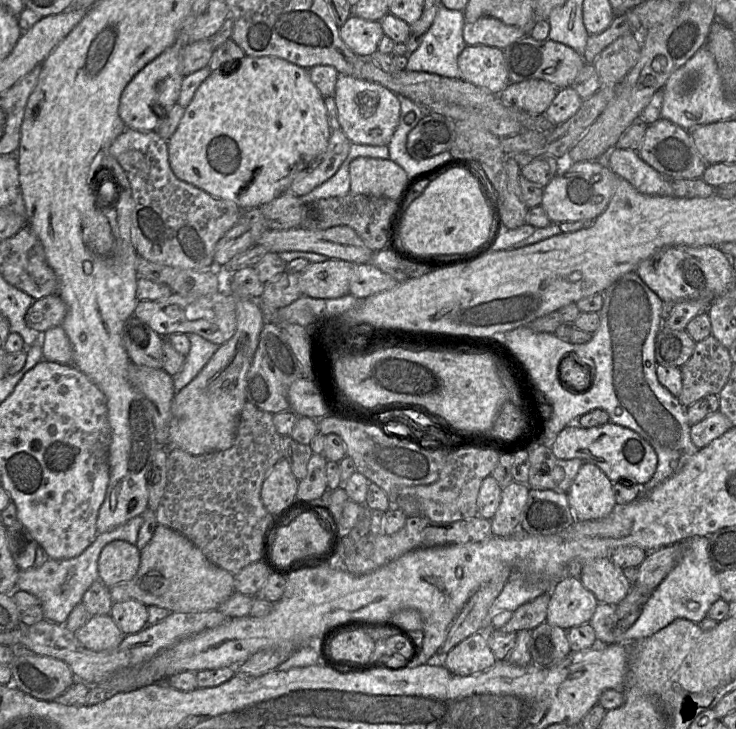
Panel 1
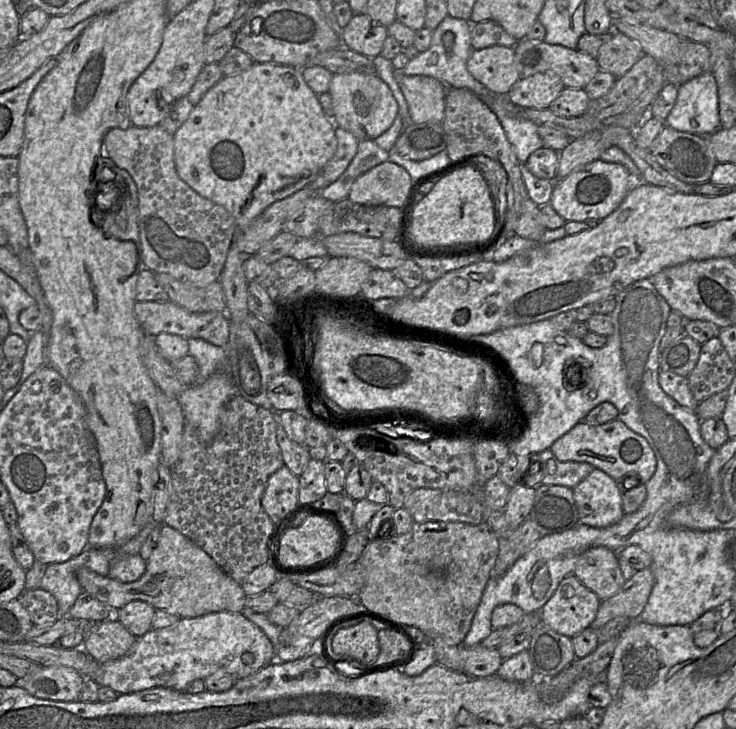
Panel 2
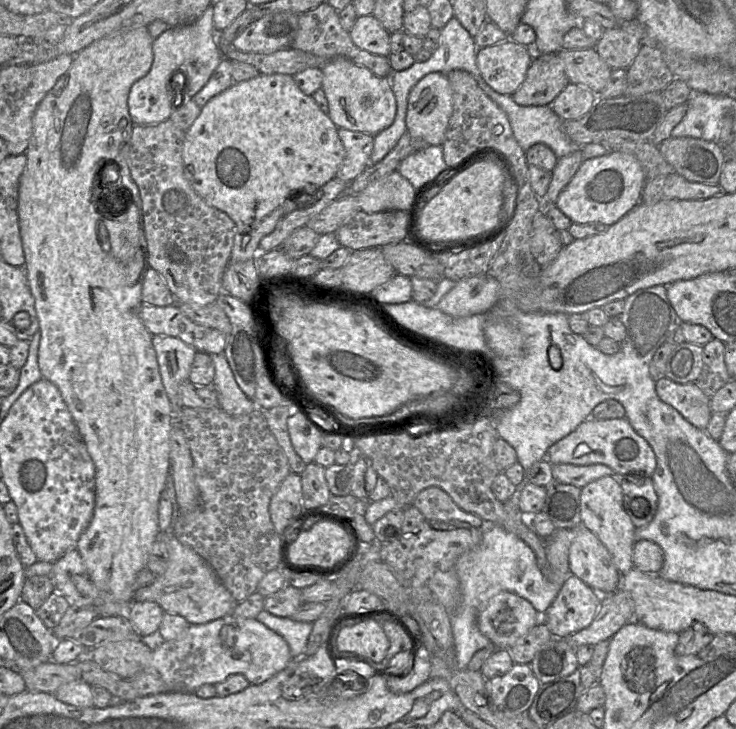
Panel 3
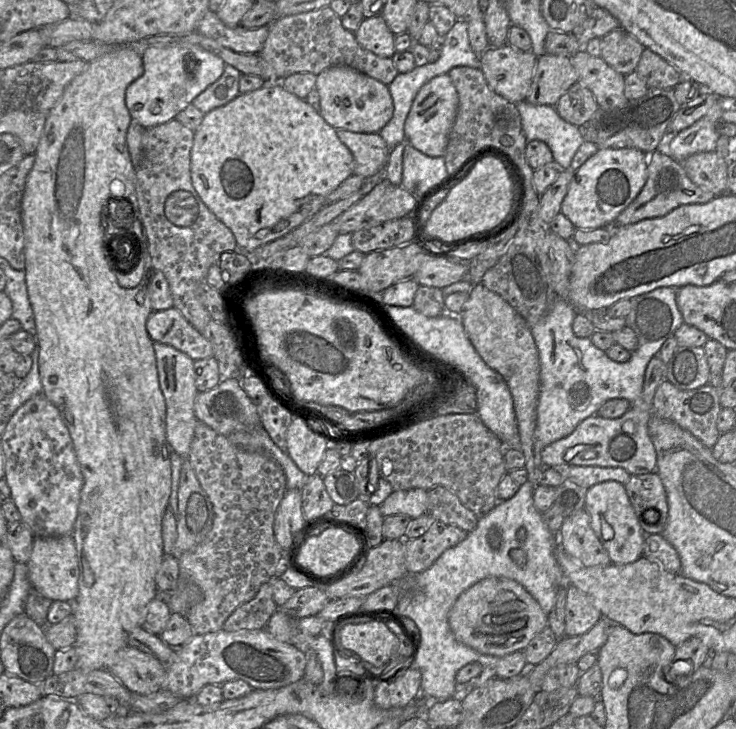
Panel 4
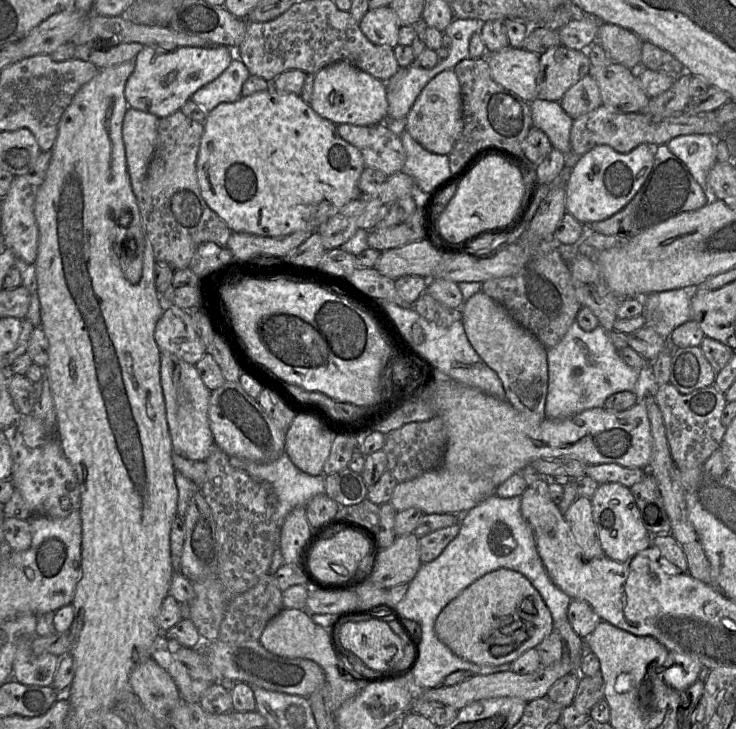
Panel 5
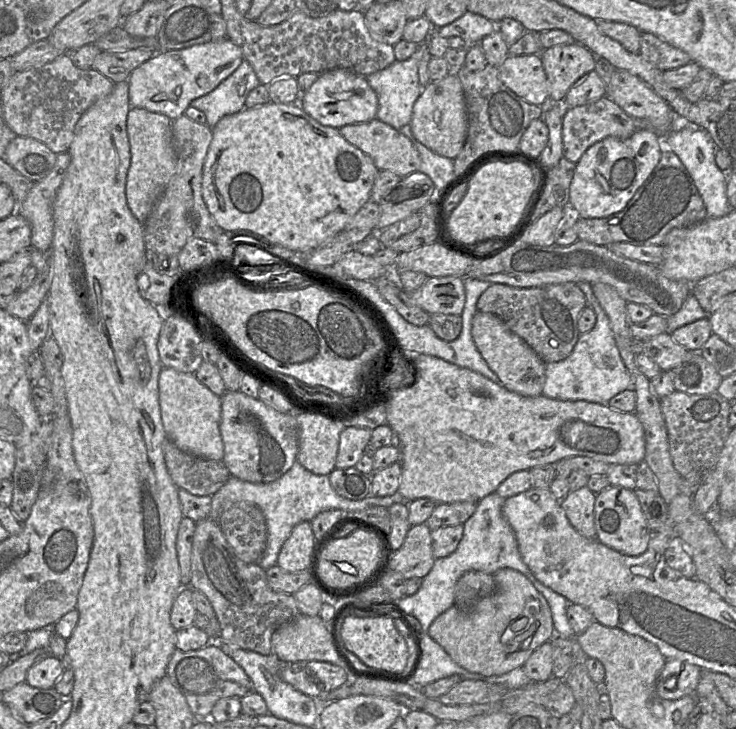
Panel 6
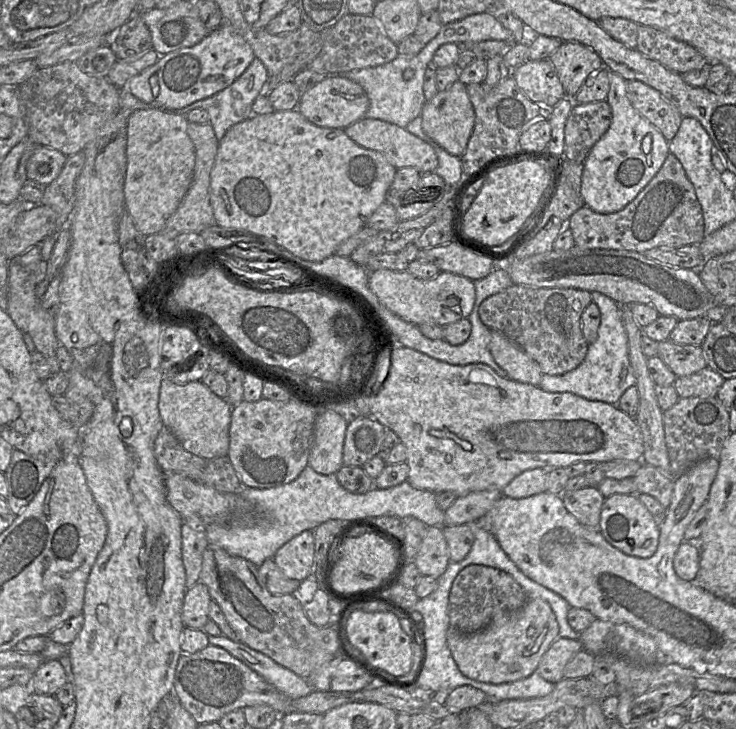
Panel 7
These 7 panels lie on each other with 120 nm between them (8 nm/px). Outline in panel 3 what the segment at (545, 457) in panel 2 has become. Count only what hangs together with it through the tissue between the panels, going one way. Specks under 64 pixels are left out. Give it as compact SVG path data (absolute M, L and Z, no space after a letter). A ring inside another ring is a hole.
M552 464L552 476L557 482L582 488L593 480L603 476L616 476L616 474L604 464Z

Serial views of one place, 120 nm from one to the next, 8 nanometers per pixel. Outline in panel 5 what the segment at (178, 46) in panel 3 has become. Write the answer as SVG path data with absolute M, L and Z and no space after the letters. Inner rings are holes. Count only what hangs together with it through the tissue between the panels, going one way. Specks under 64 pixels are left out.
M220 45L179 47L174 50L144 46L135 58L135 69L125 85L129 108L165 118L181 110L199 89L216 80L235 58L236 52Z

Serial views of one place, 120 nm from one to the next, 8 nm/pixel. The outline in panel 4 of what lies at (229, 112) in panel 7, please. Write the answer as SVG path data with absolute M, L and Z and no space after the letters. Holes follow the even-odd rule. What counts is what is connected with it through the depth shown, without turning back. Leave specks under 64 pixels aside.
M226 64L223 74L209 85L194 100L193 104L204 114L223 106L240 94L239 81L242 73L230 64Z

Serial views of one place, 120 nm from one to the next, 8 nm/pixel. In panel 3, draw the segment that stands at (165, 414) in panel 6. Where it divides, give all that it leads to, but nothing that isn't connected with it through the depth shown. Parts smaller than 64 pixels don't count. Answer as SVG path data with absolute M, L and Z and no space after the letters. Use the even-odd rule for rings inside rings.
M152 335L152 344L156 352L162 383L171 403L175 421L178 423L178 412L184 408L180 404L179 386L184 381L189 381L188 377L197 351L182 340L167 335Z

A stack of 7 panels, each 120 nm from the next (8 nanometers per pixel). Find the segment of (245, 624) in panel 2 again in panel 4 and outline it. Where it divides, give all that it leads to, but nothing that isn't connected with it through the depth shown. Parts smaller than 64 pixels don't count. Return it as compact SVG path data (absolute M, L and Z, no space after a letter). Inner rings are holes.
M224 629L202 635L194 634L185 644L174 648L173 660L167 669L165 690L181 697L194 699L195 695L206 685L222 685L231 680L243 680L253 689L275 689L287 686L304 677L306 666L305 654L295 646L275 639L266 629L238 630L233 632Z

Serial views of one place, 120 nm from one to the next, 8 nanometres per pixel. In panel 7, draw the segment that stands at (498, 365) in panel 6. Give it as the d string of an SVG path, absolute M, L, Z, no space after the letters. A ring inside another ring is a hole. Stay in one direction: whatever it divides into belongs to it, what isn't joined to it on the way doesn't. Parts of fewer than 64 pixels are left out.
M491 330L489 350L509 379L539 386L543 376L539 365L503 333Z

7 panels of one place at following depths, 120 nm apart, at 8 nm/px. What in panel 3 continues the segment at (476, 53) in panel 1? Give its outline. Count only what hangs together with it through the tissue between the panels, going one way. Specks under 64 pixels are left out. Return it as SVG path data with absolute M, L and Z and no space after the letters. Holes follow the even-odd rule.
M511 39L478 48L477 66L485 82L496 92L512 96L526 78L535 58L533 48Z

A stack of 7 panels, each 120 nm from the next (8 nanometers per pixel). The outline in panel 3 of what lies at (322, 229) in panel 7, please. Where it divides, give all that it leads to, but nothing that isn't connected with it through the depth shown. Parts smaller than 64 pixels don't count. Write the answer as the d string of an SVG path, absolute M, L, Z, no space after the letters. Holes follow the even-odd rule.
M262 74L242 82L233 83L228 89L212 97L203 107L192 126L185 132L183 147L184 173L192 188L210 206L225 212L235 223L235 237L230 262L253 259L259 252L259 243L270 234L279 221L288 213L298 208L313 204L314 193L328 181L336 177L345 157L345 148L338 136L338 127L328 115L323 113L312 96L306 95L296 84L292 75Z

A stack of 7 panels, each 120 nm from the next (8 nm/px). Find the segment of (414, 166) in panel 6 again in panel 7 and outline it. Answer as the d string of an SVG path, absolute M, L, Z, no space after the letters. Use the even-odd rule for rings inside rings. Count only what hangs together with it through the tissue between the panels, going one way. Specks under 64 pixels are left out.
M362 117L345 128L347 136L360 147L381 153L396 169L412 167L420 173L435 172L438 158L434 149L405 128L378 119Z

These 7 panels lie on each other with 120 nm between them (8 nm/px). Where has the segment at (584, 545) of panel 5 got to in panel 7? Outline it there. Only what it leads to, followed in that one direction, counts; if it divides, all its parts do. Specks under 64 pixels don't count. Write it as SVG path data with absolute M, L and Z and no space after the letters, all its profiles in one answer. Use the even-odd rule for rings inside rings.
M597 486L561 494L566 509L584 526L598 528L605 497Z

